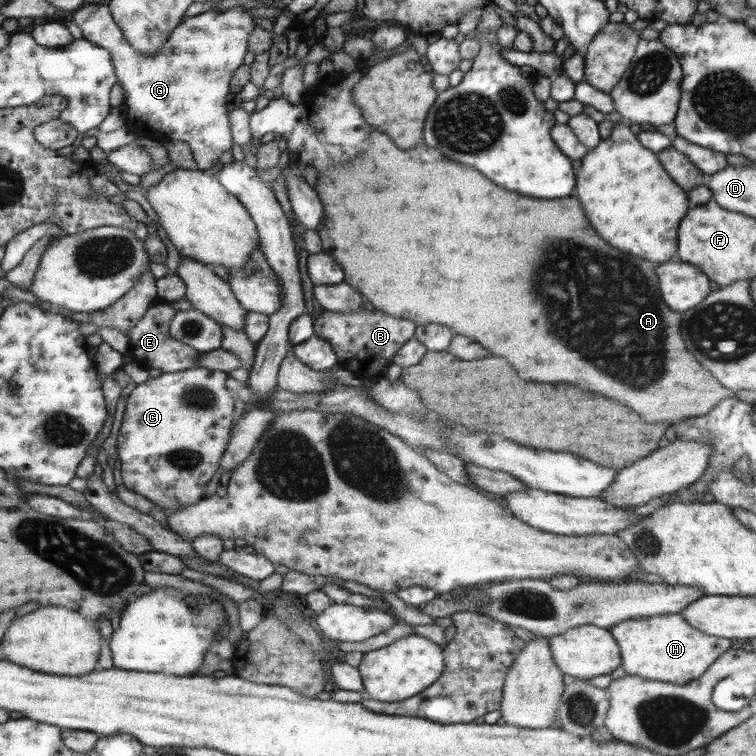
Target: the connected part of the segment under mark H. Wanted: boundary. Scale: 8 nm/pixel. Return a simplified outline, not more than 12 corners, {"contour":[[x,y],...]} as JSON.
{"contour":[[680,613],[609,631],[626,675],[682,685],[732,646]]}

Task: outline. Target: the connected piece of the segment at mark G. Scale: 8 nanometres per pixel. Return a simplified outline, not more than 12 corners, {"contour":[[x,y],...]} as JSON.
{"contour":[[88,3],[137,137],[182,140],[205,172],[234,144],[228,96],[256,17],[184,20],[138,53]]}

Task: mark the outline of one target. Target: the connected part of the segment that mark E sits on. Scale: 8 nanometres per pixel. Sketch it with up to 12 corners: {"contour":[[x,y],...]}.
{"contour":[[152,304],[128,329],[132,361],[163,373],[198,368],[170,336],[176,308]]}

